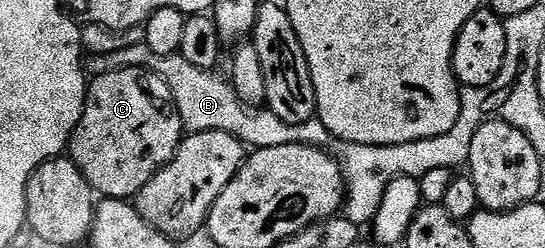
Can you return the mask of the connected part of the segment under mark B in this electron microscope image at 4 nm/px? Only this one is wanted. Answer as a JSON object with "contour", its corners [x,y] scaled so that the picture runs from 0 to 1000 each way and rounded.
{"contour":[[[266,177],[242,190],[228,190],[220,206],[206,206],[196,218],[171,218],[156,238],[154,278],[160,302],[196,298],[202,282],[226,282],[257,266],[294,302],[308,339],[316,371],[316,403],[323,452],[334,488],[334,520],[341,540],[365,540],[383,524],[418,532],[433,548],[453,593],[466,605],[484,597],[506,597],[506,581],[558,581],[560,589],[587,589],[593,597],[607,585],[606,536],[585,492],[582,472],[572,472],[550,500],[528,500],[517,492],[514,468],[506,468],[492,435],[451,427],[437,395],[424,335],[413,310],[398,315],[391,278],[363,270],[347,254],[334,214],[316,226],[286,226]]]}

